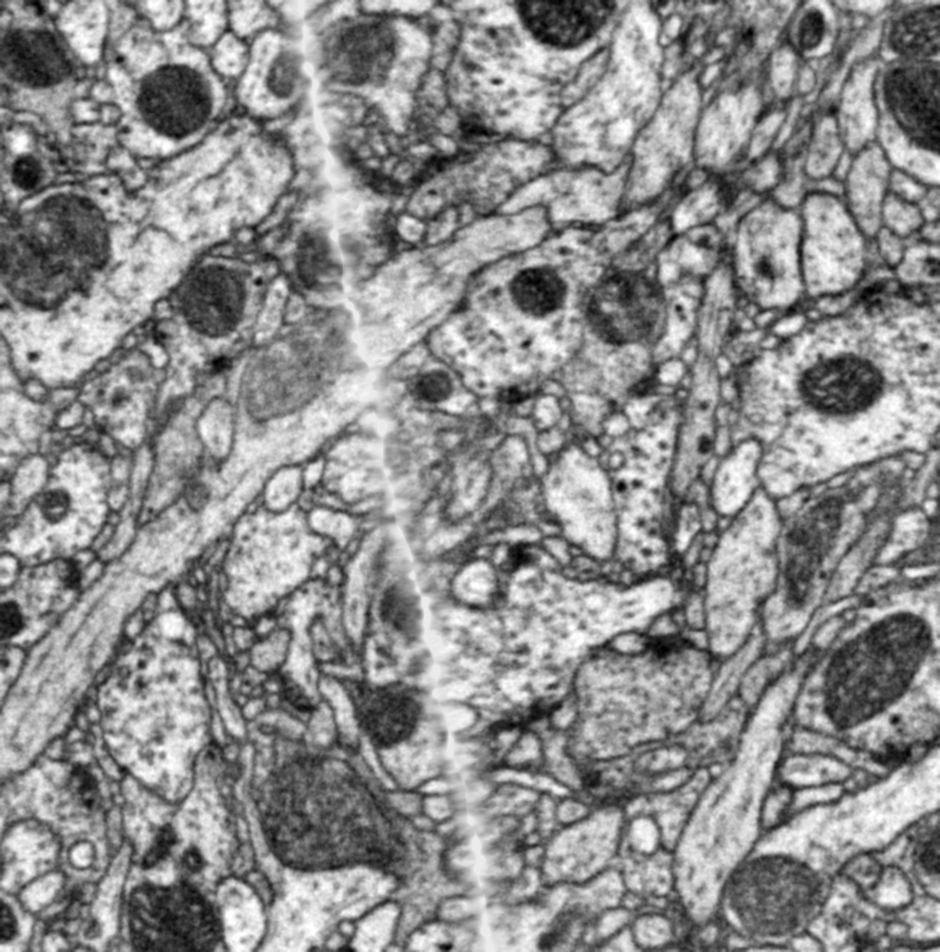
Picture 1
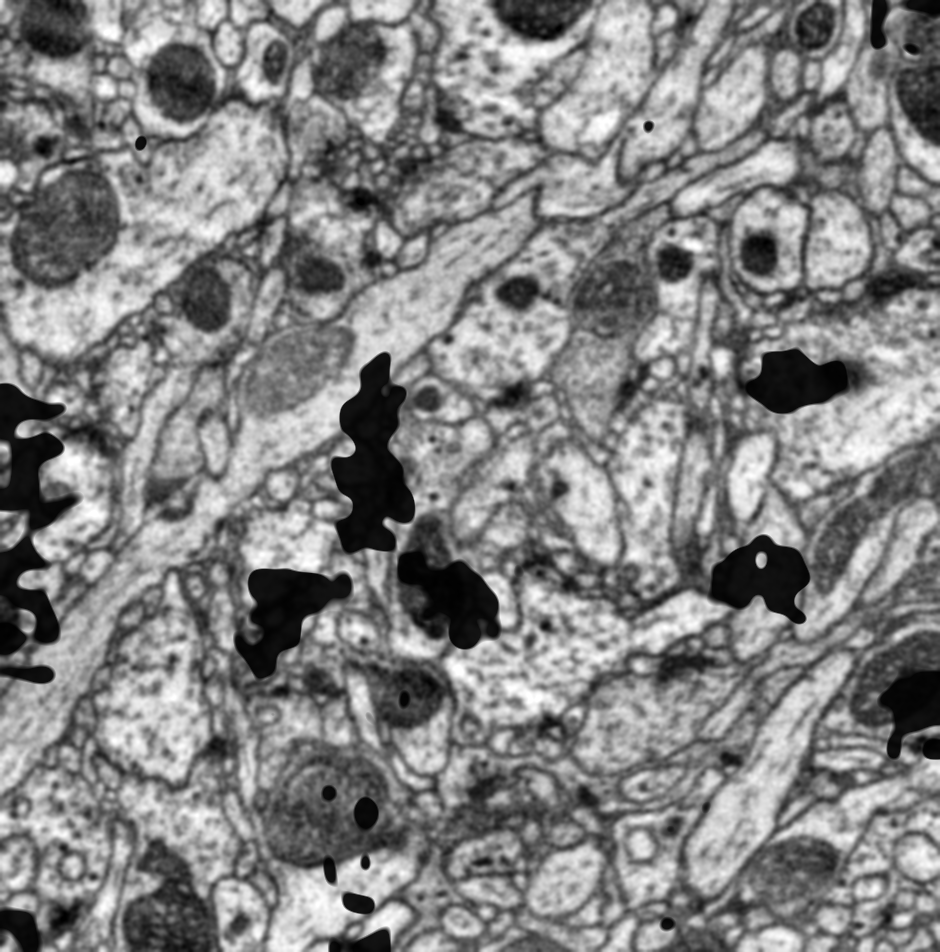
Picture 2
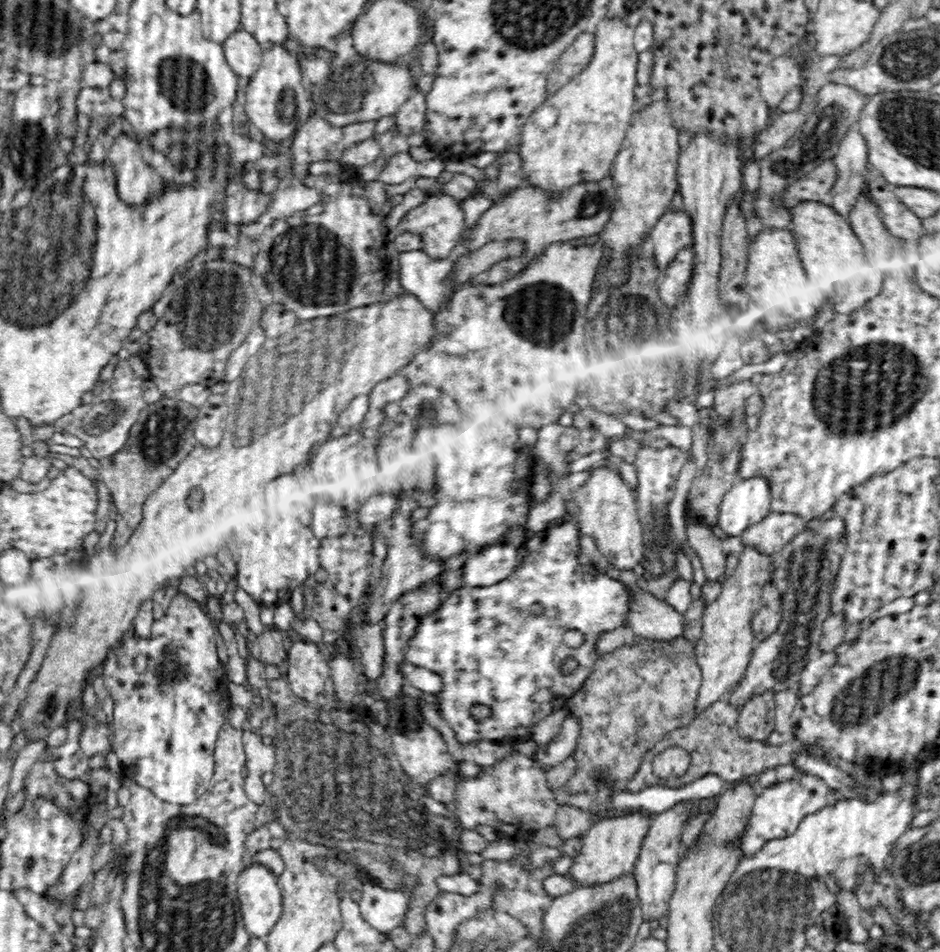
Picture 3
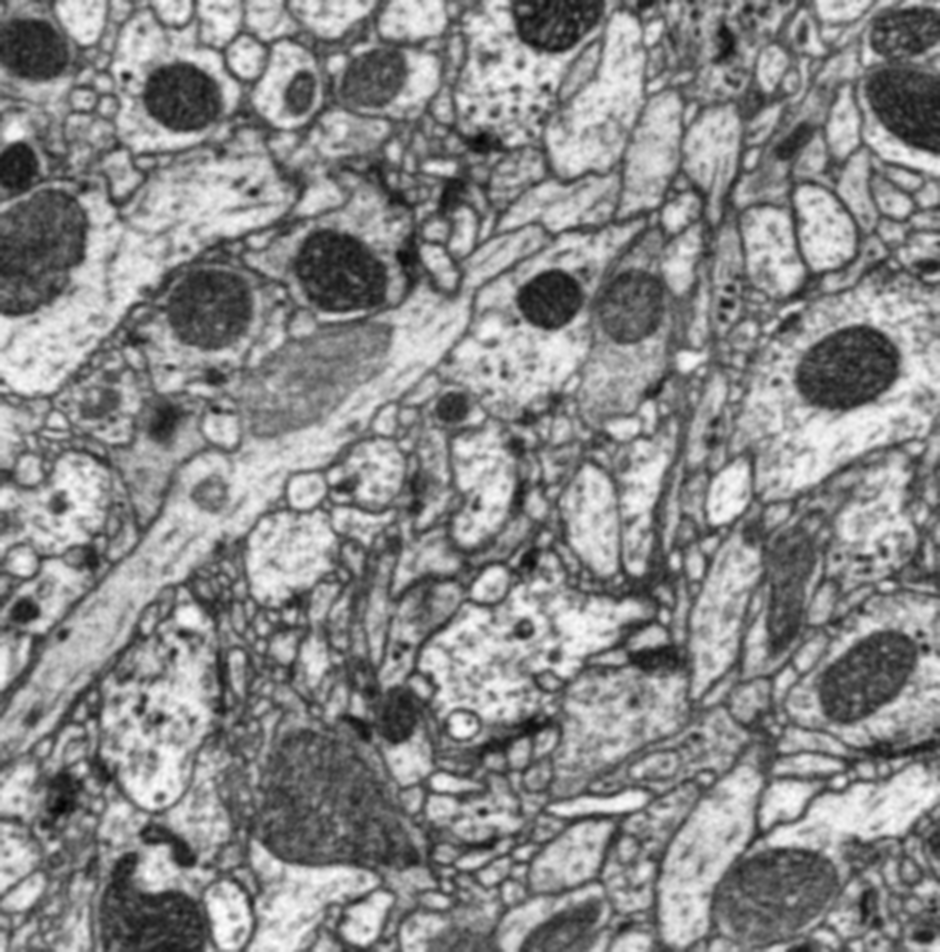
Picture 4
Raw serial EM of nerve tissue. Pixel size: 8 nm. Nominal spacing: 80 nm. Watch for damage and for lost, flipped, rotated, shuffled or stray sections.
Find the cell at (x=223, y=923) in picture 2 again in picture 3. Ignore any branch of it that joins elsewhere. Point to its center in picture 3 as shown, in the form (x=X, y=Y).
(x=262, y=905)

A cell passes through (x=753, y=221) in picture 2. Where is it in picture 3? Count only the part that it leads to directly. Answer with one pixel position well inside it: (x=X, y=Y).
(x=779, y=285)

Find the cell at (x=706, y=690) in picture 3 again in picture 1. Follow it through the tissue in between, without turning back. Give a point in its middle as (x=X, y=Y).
(x=742, y=575)

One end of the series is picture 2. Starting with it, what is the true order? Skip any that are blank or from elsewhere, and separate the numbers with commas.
2, 1, 4, 3

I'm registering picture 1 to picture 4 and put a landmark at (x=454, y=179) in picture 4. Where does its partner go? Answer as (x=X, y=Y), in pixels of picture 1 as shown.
(x=438, y=164)

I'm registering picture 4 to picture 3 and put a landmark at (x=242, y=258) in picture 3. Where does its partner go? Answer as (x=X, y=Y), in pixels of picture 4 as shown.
(x=252, y=262)

